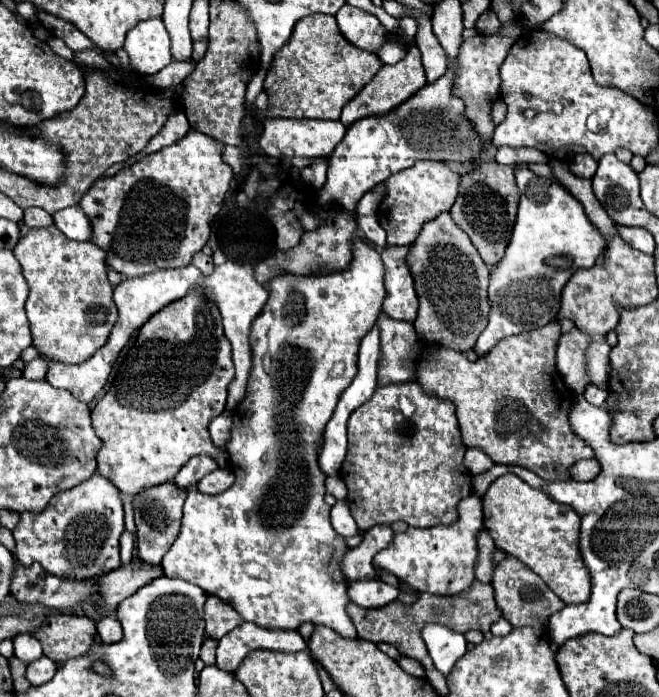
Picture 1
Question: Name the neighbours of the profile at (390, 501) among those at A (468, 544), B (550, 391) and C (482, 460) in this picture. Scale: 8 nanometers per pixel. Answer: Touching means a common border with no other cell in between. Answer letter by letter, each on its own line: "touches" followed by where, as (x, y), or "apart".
A: touches (444, 524)
B: touches (450, 401)
C: touches (465, 465)

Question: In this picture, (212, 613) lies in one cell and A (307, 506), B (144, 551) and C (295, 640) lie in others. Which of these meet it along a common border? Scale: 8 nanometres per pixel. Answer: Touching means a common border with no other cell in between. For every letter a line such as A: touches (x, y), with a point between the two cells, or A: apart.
A: touches (228, 603)
B: apart
C: touches (231, 631)

